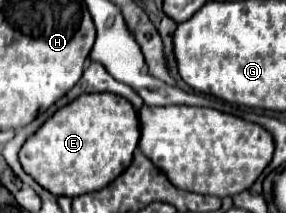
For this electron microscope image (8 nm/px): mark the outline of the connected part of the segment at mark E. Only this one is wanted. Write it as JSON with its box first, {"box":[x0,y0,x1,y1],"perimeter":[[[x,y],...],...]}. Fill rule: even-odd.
{"box":[18,95,140,197],"perimeter":[[[80,95],[72,103],[58,109],[50,119],[46,119],[44,125],[26,139],[18,157],[22,169],[46,191],[50,191],[56,197],[60,195],[78,197],[84,193],[98,191],[106,187],[110,181],[114,181],[130,165],[132,153],[138,147],[136,145],[138,139],[140,139],[138,115],[134,107],[126,103],[126,99],[118,99],[118,95]]]}

